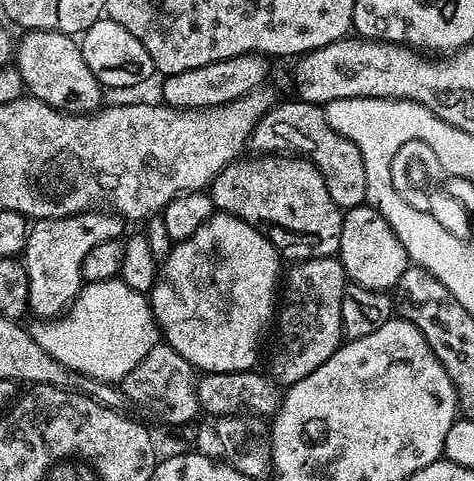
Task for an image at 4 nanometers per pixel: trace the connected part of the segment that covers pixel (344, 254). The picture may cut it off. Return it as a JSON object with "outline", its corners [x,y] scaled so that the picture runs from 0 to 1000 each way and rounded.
{"outline":[[[776,422],[738,432],[724,447],[724,478],[715,495],[715,538],[728,557],[730,576],[743,588],[793,607],[835,601],[842,578],[867,553],[850,503],[833,495],[833,478],[816,470],[816,453],[800,437],[781,432]]]}

